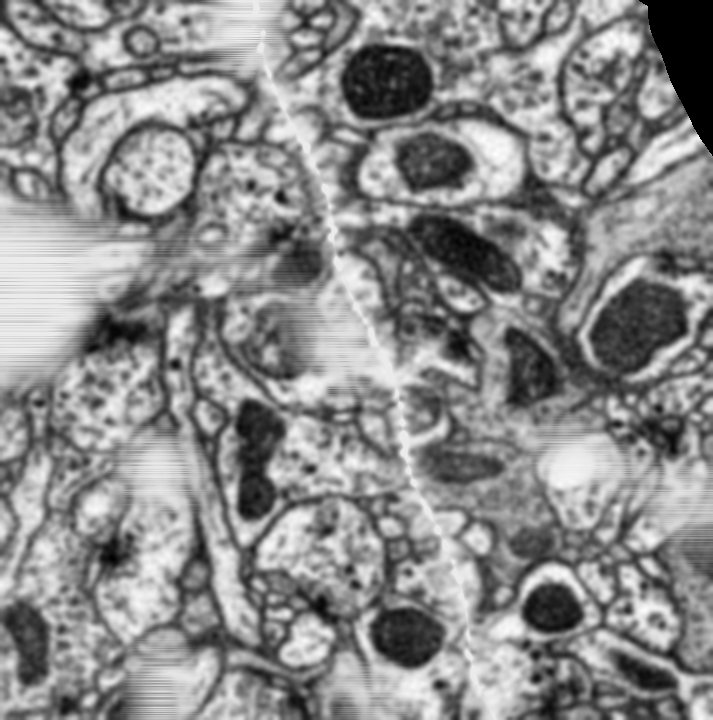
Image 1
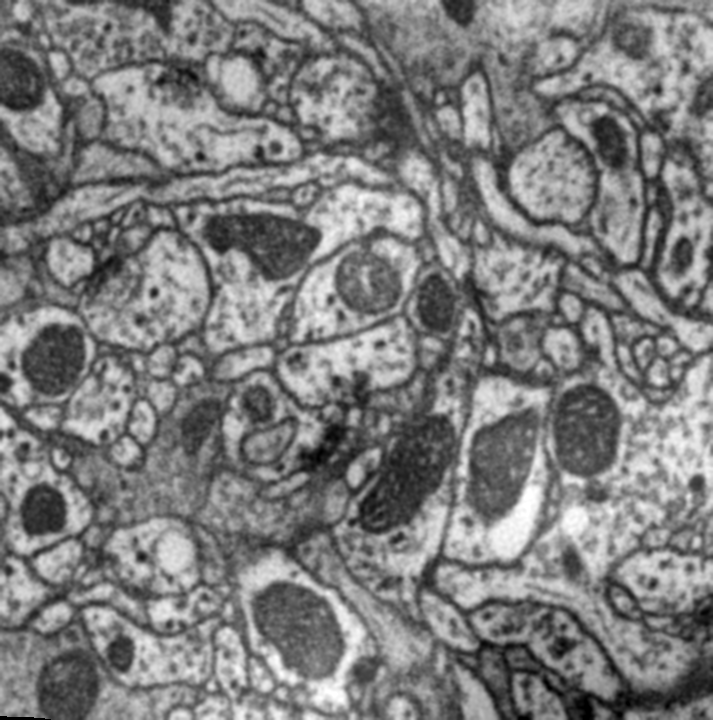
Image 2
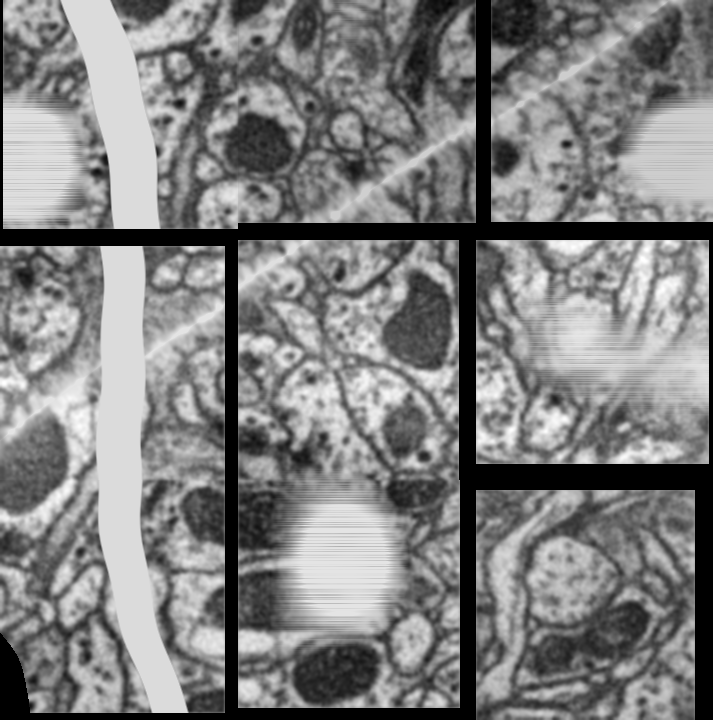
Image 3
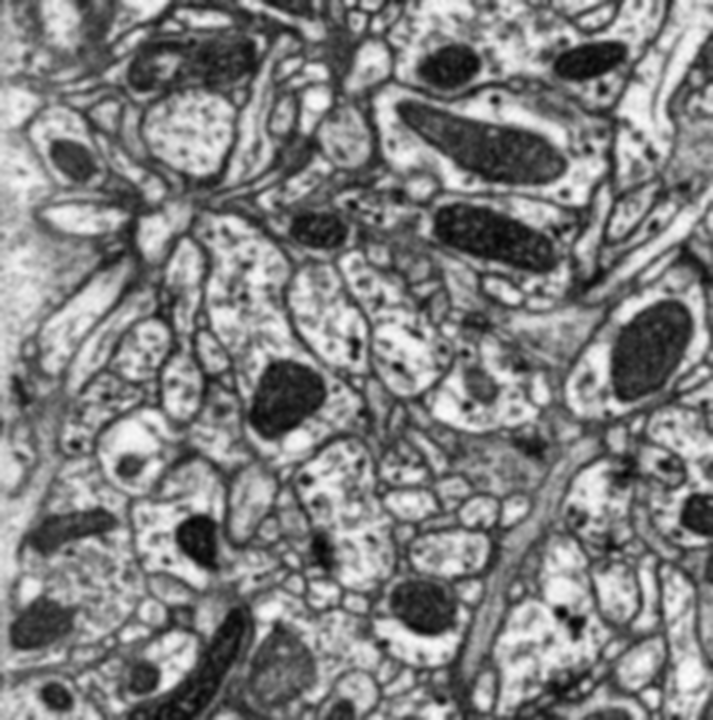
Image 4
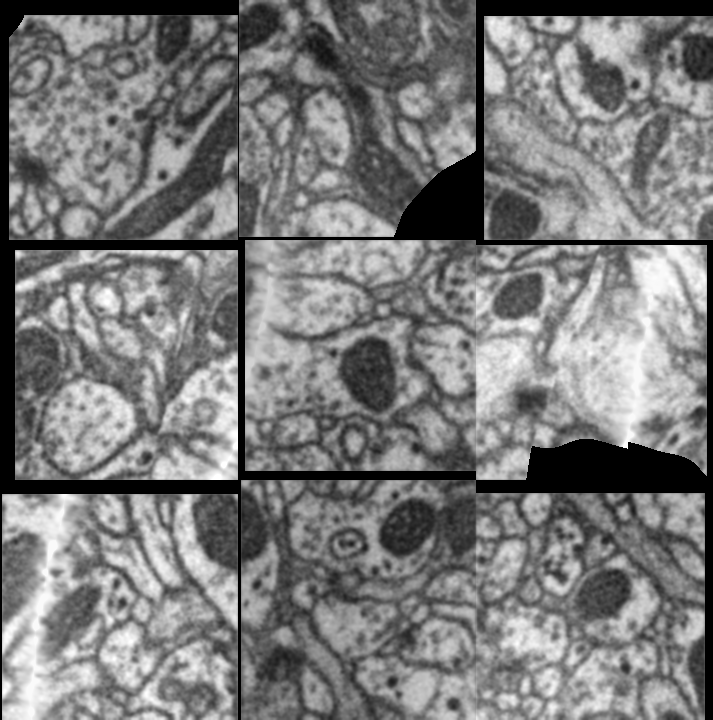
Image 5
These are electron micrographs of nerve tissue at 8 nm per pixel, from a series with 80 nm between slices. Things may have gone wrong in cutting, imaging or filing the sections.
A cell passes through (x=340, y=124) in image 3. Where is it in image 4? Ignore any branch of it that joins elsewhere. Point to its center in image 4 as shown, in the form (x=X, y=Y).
(x=322, y=594)

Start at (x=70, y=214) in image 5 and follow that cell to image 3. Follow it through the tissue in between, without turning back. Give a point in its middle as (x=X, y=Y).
(x=409, y=640)

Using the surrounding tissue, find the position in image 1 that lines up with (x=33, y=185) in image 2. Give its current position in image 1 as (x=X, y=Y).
(x=240, y=686)

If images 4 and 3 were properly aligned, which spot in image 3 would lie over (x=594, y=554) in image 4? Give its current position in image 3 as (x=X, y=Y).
(x=38, y=260)

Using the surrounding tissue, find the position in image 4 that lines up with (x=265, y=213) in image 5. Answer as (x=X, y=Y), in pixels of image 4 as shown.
(x=58, y=649)

